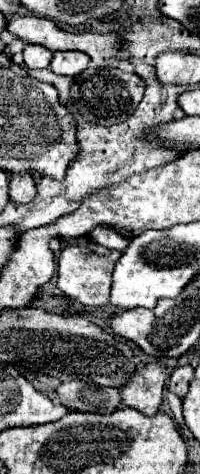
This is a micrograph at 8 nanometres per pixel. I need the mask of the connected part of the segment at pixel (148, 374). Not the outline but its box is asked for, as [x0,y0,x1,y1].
[122,363,166,415]

